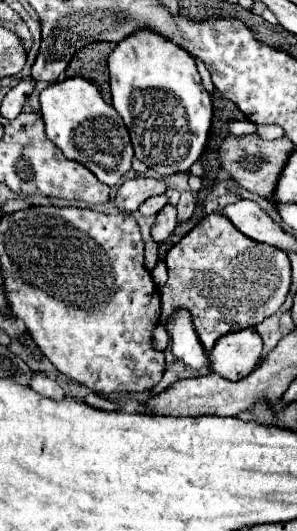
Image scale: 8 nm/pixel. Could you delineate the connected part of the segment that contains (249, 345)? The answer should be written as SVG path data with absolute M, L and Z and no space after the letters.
M254 329L234 331L216 341L210 351L210 369L228 381L238 381L252 373L262 353L262 341Z

